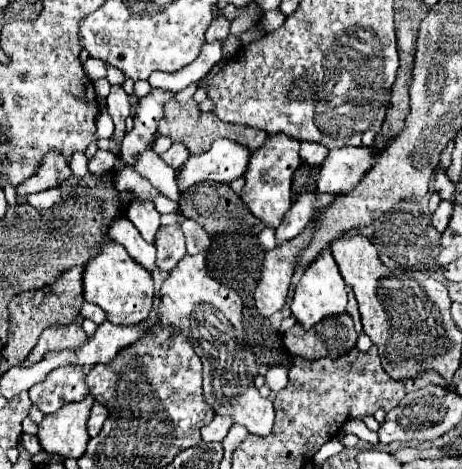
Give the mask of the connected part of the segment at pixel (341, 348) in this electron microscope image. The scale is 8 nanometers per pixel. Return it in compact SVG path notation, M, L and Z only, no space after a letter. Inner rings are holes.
M349 314L327 316L311 330L305 330L299 322L295 322L295 326L283 334L285 348L307 360L315 360L319 356L337 358L339 354L347 354L355 342L357 332L353 330Z

